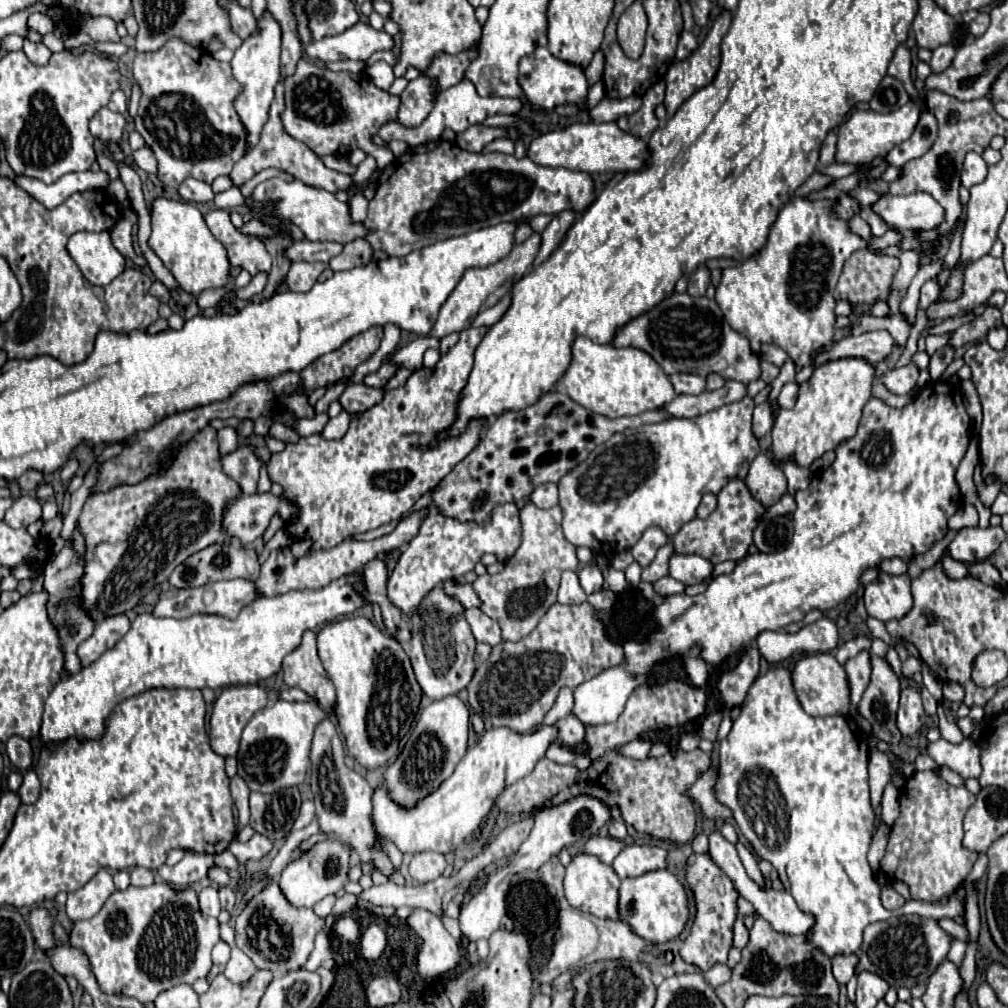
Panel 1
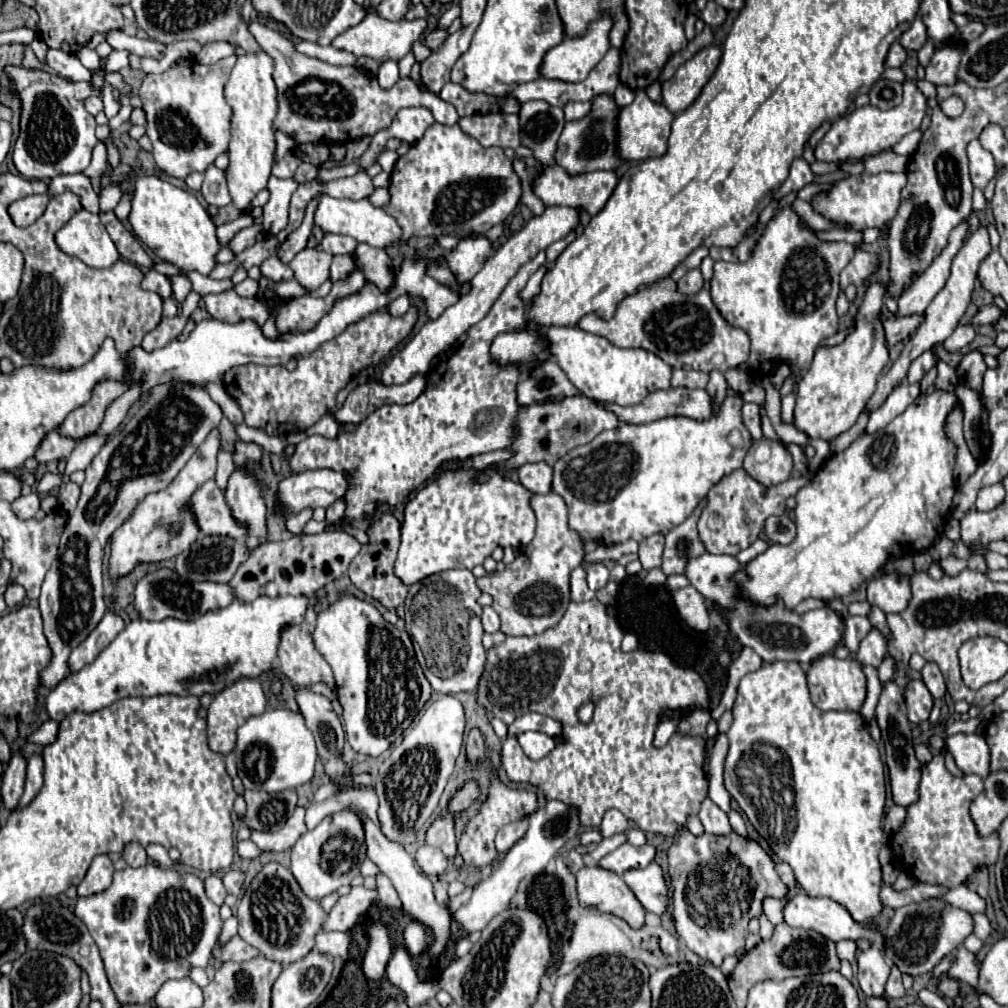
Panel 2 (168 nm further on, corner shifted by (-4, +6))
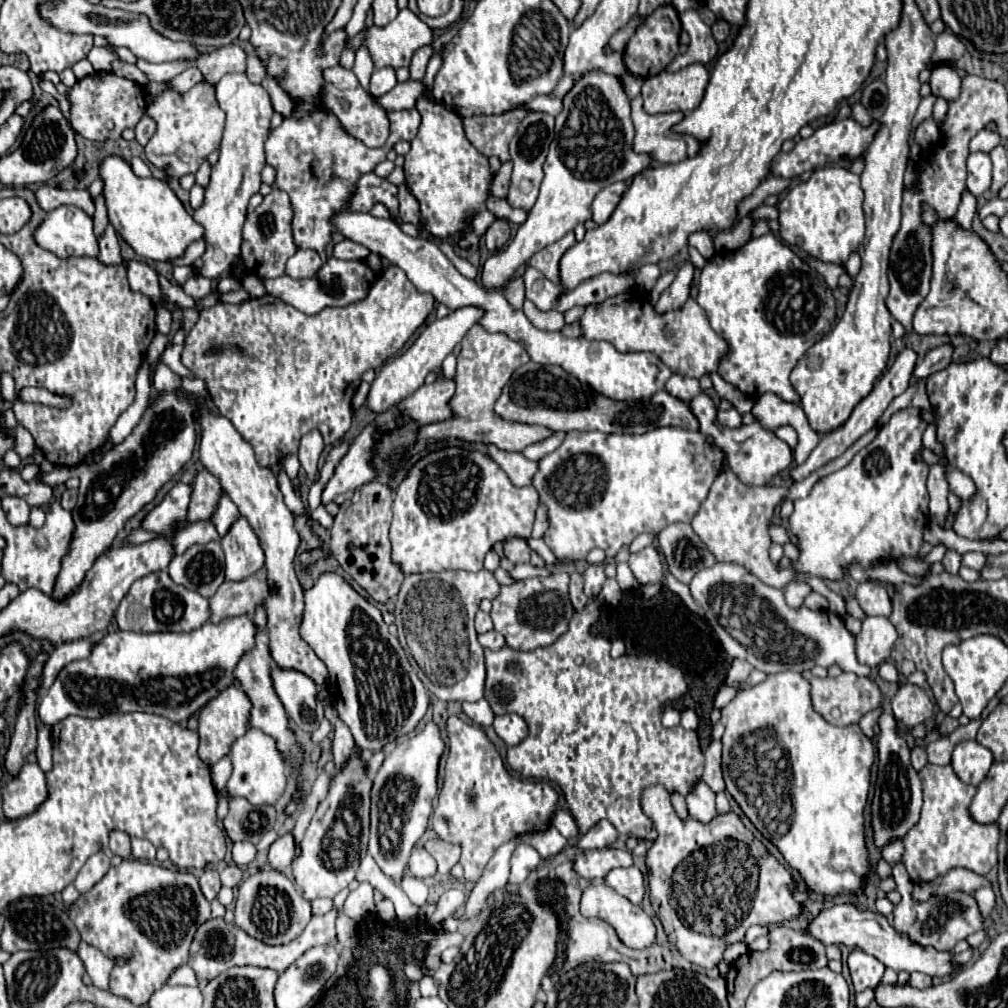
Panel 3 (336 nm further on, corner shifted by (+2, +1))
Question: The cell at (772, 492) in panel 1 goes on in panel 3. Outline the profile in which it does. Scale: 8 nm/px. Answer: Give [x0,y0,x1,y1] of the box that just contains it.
[688,393,792,485]

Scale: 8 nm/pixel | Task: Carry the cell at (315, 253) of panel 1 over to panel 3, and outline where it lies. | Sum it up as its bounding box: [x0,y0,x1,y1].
[334,241,370,259]

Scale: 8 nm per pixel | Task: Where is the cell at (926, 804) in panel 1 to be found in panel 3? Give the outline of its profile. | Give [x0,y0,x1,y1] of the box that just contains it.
[902,763,998,883]

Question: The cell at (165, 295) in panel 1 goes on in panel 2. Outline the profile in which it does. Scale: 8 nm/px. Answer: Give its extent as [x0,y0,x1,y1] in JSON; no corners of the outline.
[142,270,172,298]

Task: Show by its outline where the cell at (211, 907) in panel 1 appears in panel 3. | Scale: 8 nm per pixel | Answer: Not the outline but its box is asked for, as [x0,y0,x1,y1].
[200,869,220,901]

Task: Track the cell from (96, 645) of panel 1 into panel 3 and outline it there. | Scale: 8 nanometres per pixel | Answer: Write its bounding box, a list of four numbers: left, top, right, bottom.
[40,639,94,689]

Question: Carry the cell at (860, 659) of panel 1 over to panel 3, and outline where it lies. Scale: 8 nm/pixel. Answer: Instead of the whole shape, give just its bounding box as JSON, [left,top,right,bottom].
[856,617,896,667]

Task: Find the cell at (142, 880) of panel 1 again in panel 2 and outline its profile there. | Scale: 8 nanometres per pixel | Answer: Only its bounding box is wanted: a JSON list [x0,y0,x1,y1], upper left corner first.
[122,844,148,868]

